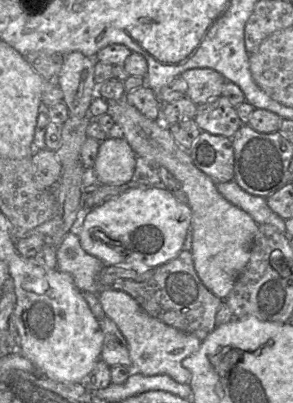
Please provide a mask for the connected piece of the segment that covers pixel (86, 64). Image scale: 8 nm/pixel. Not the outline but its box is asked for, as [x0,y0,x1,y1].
[54,52,98,118]

